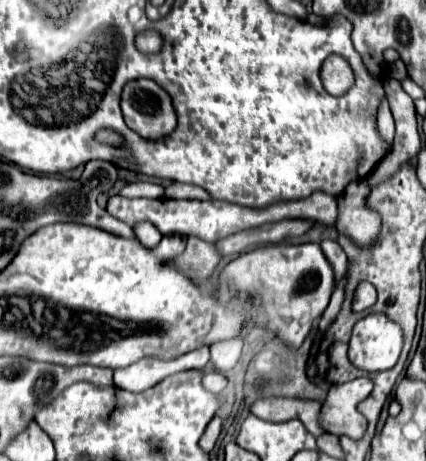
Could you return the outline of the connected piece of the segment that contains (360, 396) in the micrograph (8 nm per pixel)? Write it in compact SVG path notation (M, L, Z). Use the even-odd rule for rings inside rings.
M356 378L348 384L332 386L318 414L320 428L328 434L360 439L367 420L363 415L356 415L356 406L372 392L373 386L370 378Z

